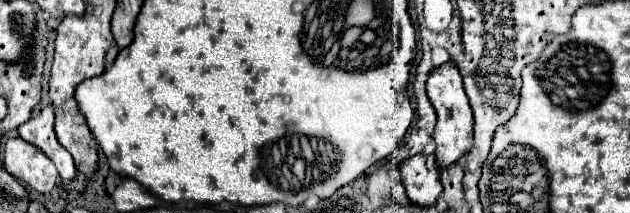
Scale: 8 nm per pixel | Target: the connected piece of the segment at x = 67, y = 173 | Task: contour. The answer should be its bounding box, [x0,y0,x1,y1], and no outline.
[19,106,75,180]

